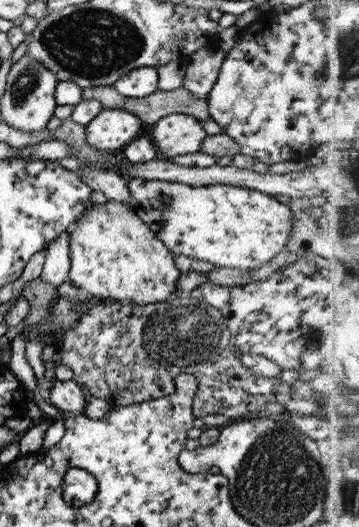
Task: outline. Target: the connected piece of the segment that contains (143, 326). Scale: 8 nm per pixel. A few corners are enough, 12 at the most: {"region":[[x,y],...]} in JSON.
{"region":[[189,294],[98,300],[57,363],[124,406],[197,381],[192,417],[303,403],[256,379],[221,313]]}

